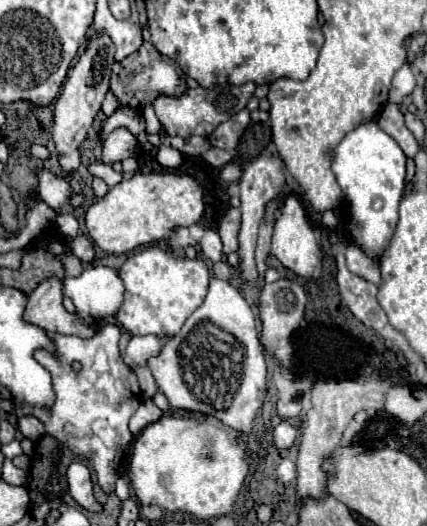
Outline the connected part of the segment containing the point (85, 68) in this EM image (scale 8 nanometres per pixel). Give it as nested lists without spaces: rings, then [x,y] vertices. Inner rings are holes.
[[[94,36],[88,44],[88,48],[78,58],[78,64],[68,72],[68,80],[62,88],[62,94],[56,100],[54,106],[54,124],[52,124],[52,140],[58,152],[58,164],[66,174],[72,174],[78,170],[82,154],[80,144],[88,136],[88,130],[100,112],[104,94],[108,92],[108,80],[110,80],[110,68],[114,64],[114,44],[108,36]]]

